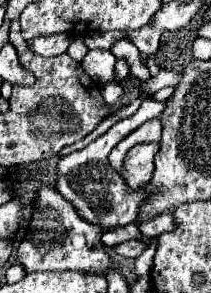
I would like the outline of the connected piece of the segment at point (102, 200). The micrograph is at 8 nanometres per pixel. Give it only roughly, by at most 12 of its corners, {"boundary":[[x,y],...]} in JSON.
{"boundary":[[167,102],[139,112],[57,164],[55,188],[103,228],[133,222],[145,190],[127,188],[107,156]]}

